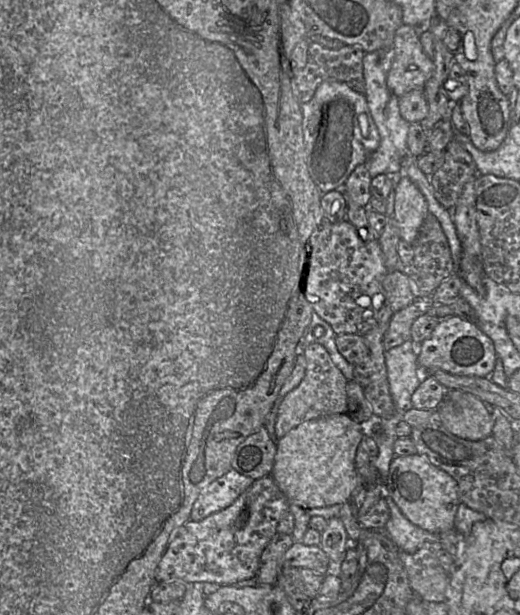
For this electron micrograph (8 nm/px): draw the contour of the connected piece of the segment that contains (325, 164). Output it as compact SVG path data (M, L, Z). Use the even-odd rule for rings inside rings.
M324 78L314 85L311 99L301 103L300 110L302 121L297 142L312 180L320 192L335 189L344 191L344 184L352 170L359 163L365 163L367 157L380 144L379 133L371 117L365 94L354 91L336 79ZM360 114L367 115L367 136L360 130Z

